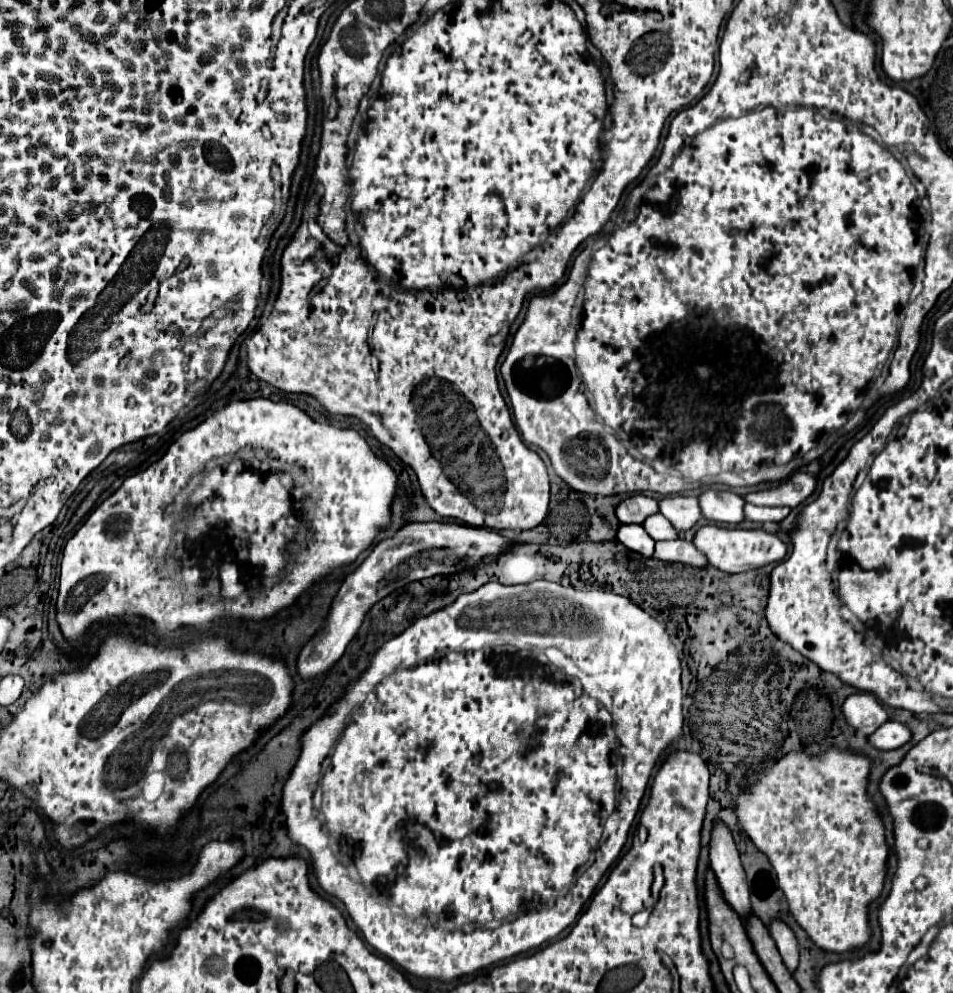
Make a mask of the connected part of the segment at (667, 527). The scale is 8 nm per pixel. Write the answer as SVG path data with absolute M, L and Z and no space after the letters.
M660 513L656 515L650 515L646 521L644 521L644 529L648 531L648 535L654 539L654 541L672 541L672 539L678 539L678 531L670 525L670 521L666 521L666 517L662 517Z

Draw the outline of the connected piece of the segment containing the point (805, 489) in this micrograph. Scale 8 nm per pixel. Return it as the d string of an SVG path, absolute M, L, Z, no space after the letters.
M794 473L788 481L780 483L778 487L748 493L744 499L754 505L768 505L768 507L798 507L804 503L816 489L816 477L808 473Z

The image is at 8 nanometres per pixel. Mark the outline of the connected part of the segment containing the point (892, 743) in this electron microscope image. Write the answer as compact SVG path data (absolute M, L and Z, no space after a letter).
M888 721L870 735L870 741L878 749L898 749L906 745L910 739L912 739L912 731L904 723L898 723L898 721Z

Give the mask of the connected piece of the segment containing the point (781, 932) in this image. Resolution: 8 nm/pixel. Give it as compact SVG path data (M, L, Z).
M776 919L776 921L770 925L770 935L772 935L772 939L774 939L776 945L778 945L778 951L780 951L782 959L784 959L784 965L794 973L794 971L798 969L798 959L800 959L794 933L790 931L788 925L784 925L782 921Z

